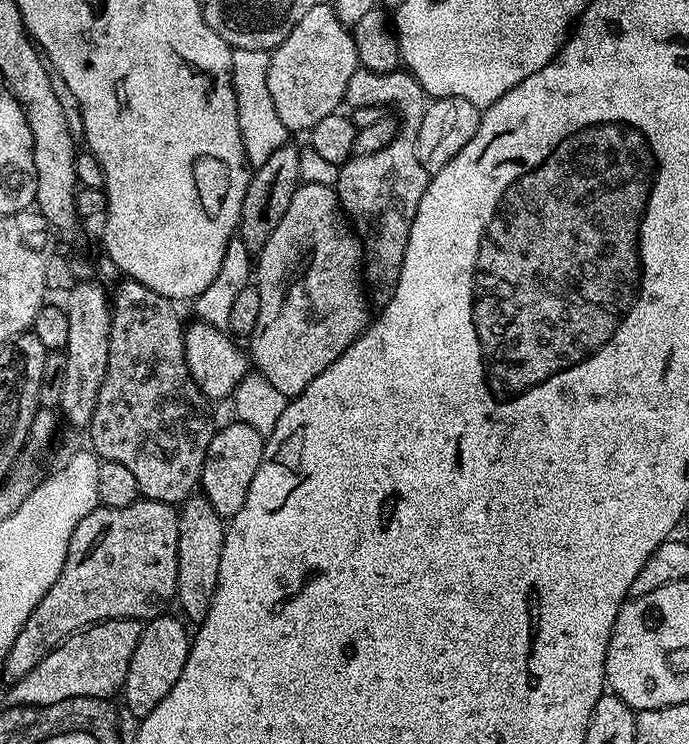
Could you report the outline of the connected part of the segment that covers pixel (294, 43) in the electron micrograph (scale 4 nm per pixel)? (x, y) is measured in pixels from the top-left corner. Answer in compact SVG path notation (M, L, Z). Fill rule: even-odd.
M331 3L310 7L284 41L270 52L269 90L282 125L289 133L307 133L326 114L344 104L346 85L360 63L351 31L336 16Z

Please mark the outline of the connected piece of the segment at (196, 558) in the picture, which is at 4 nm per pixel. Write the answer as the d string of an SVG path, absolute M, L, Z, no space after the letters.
M193 494L184 501L178 512L178 578L175 603L180 603L183 619L199 626L210 610L214 590L218 586L218 566L222 562L225 521L210 506L202 494Z

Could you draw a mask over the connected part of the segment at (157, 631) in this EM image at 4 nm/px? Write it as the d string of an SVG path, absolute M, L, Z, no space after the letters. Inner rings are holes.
M157 614L147 621L140 629L138 646L134 646L134 654L130 658L130 666L126 670L126 678L122 689L124 704L136 715L143 718L170 694L174 682L182 674L182 666L186 666L190 632L187 632L185 621L172 616Z

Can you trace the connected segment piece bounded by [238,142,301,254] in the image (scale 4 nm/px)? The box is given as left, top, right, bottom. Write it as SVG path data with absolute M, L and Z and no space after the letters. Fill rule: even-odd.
M287 142L274 154L267 158L266 162L257 167L251 173L246 190L246 198L243 199L242 214L240 215L240 226L238 238L243 242L249 252L258 254L266 244L275 227L281 222L290 206L290 201L301 183L299 174L299 147L292 142Z

